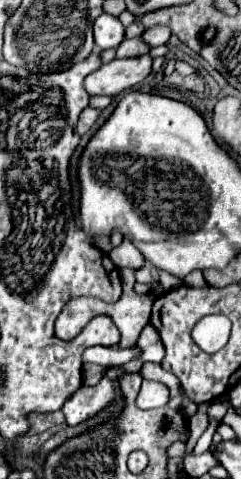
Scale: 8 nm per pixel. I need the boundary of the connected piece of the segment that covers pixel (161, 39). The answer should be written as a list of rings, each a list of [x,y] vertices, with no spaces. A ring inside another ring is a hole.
[[[155,26],[155,28],[149,28],[143,32],[143,42],[147,42],[147,46],[155,48],[155,46],[161,46],[161,44],[167,44],[169,38],[171,38],[171,32],[167,26]]]

